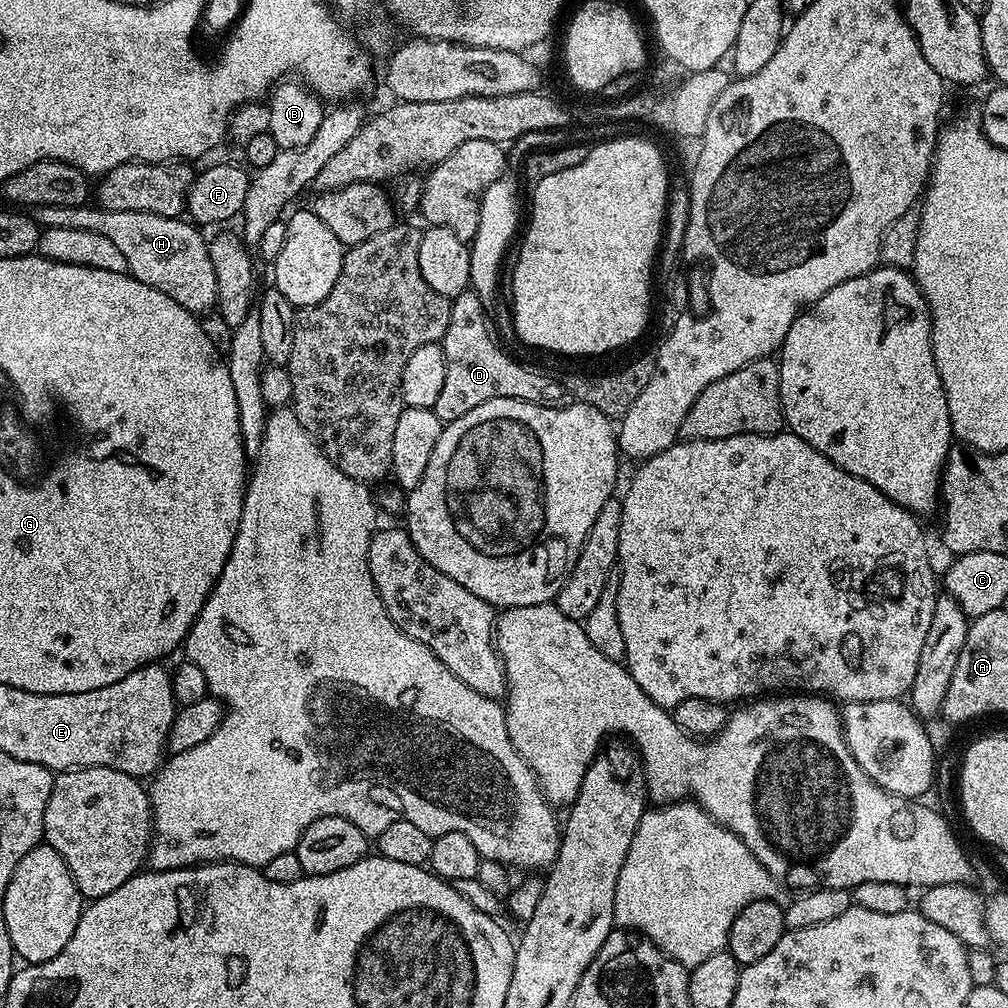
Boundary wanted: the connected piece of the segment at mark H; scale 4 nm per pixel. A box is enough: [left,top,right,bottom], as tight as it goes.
[34,203,218,314]

